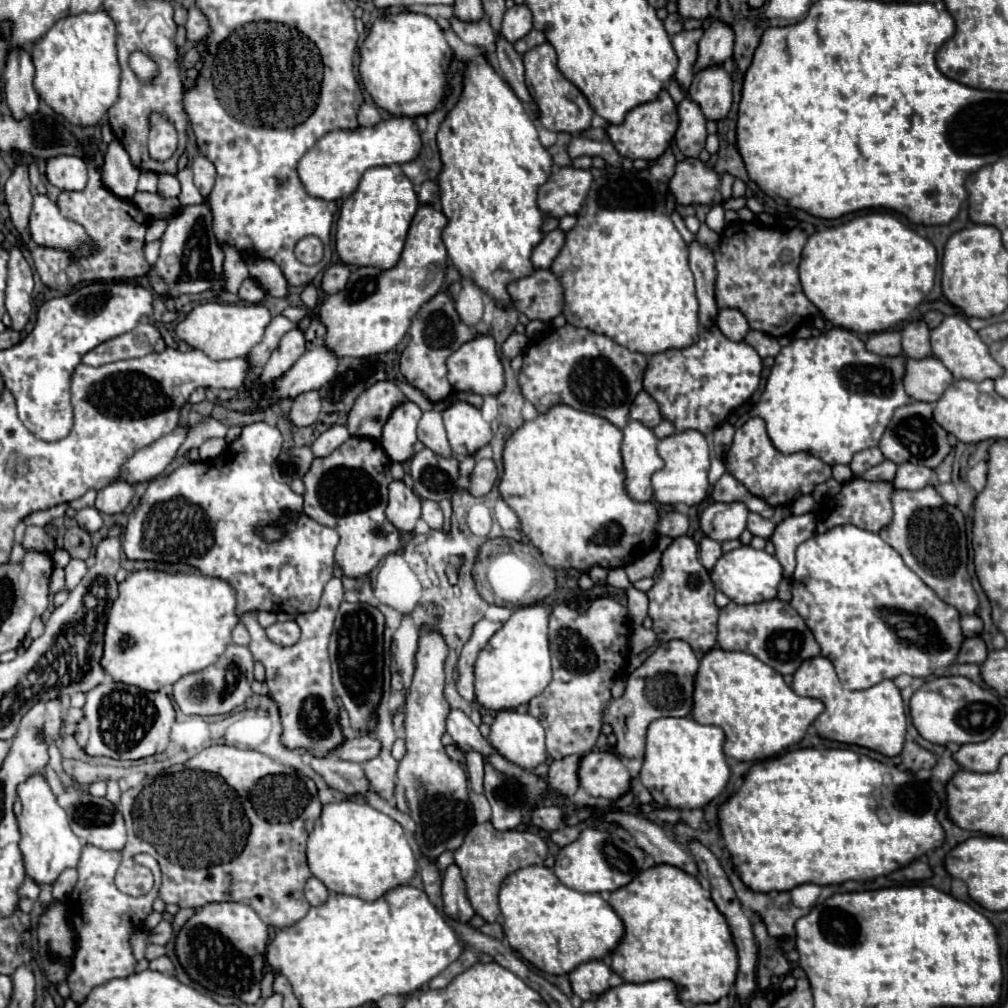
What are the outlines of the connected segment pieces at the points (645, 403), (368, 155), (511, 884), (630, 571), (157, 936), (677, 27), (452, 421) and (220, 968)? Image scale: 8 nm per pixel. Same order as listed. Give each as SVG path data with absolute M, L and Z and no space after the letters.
M639 391L633 405L631 405L631 413L629 413L631 419L647 425L649 429L653 429L655 425L661 423L661 413L659 413L659 407L657 403L645 393L645 391Z
M391 117L373 127L357 127L357 129L335 129L323 135L299 161L299 179L311 197L319 197L325 201L339 201L349 197L361 179L361 175L379 165L403 165L413 161L419 153L421 139L419 129L409 117Z
M531 865L517 869L515 873L507 875L501 891L499 891L499 907L503 915L503 933L509 945L521 953L525 961L535 965L537 969L553 975L571 973L579 963L601 959L615 949L615 945L623 937L623 923L617 913L609 907L609 903L599 897L599 893L581 893L571 887L565 887L555 873L545 865Z
M651 549L645 557L637 559L637 561L631 563L631 565L627 565L627 567L625 567L625 573L627 573L629 581L635 583L635 581L639 581L639 579L643 579L643 577L653 577L655 569L659 567L659 559L661 559L661 551L659 551L659 549Z
M161 921L155 929L149 931L149 943L157 943L157 945L165 945L171 939L171 923L169 921Z
M669 13L663 23L665 23L665 29L667 29L669 35L675 35L675 33L679 33L683 29L683 19L681 19L679 13Z
M457 401L443 411L443 423L453 453L459 457L473 455L477 449L491 441L491 427L481 417L481 411L467 403Z
M207 903L197 909L177 933L175 957L189 979L203 989L217 995L239 997L243 1003L255 1005L261 997L267 941L267 925L251 907L241 903Z

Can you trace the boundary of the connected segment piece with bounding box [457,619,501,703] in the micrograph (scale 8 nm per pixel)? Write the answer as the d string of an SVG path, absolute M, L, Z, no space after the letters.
M491 619L477 621L469 641L465 643L465 647L461 651L461 657L459 657L459 663L457 663L457 667L459 667L457 689L459 689L459 695L469 703L473 703L473 699L475 699L475 693L473 693L473 663L475 663L479 651L487 645L491 635L499 627L501 627L499 621L491 621Z

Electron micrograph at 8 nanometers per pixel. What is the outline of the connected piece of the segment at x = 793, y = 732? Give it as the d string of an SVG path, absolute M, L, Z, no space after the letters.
M711 649L703 655L699 663L699 673L695 673L695 697L691 717L703 725L717 725L725 731L725 745L723 751L727 757L737 761L759 761L770 759L781 753L793 743L799 743L807 731L807 727L815 721L815 717L823 711L823 703L811 697L799 697L793 689L783 681L783 677L759 661L757 657L741 651L725 651L725 649Z

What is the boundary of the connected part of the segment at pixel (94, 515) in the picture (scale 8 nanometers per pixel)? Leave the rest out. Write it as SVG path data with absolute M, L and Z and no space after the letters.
M83 507L83 509L79 509L77 515L75 515L75 521L85 531L97 531L103 525L103 519L101 519L101 515L99 515L99 511L95 507Z

